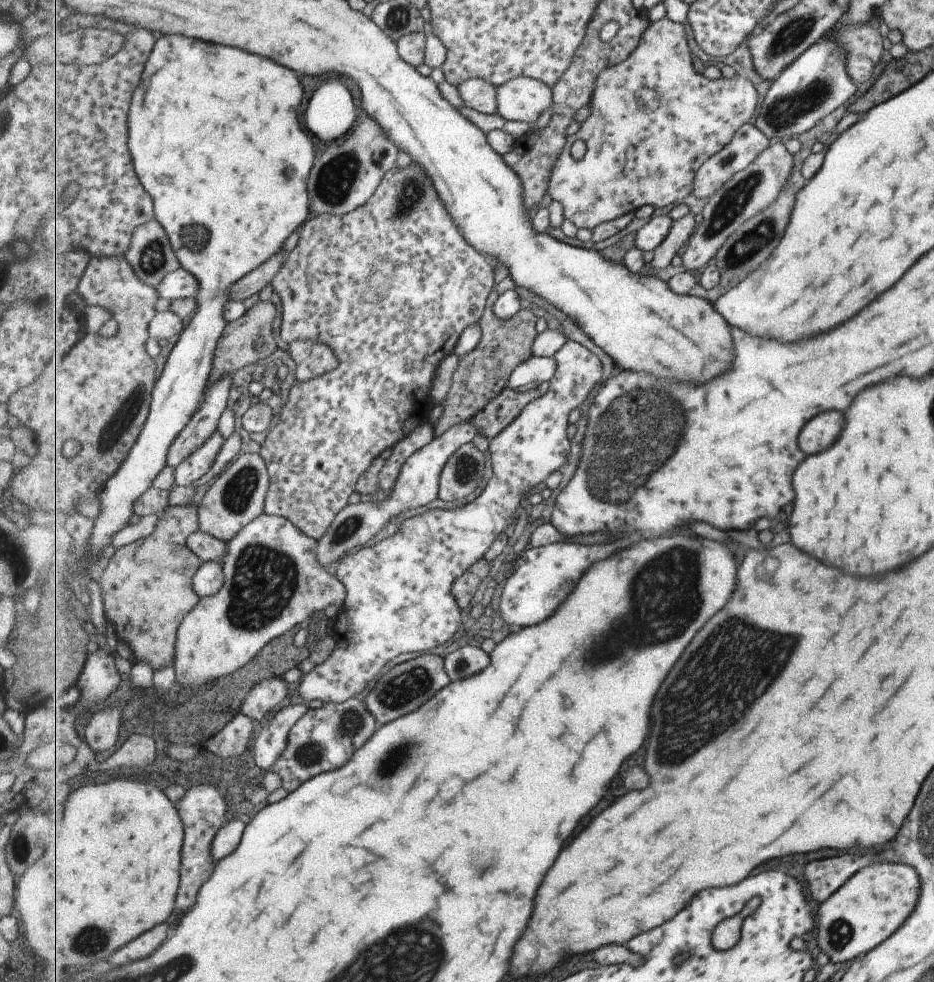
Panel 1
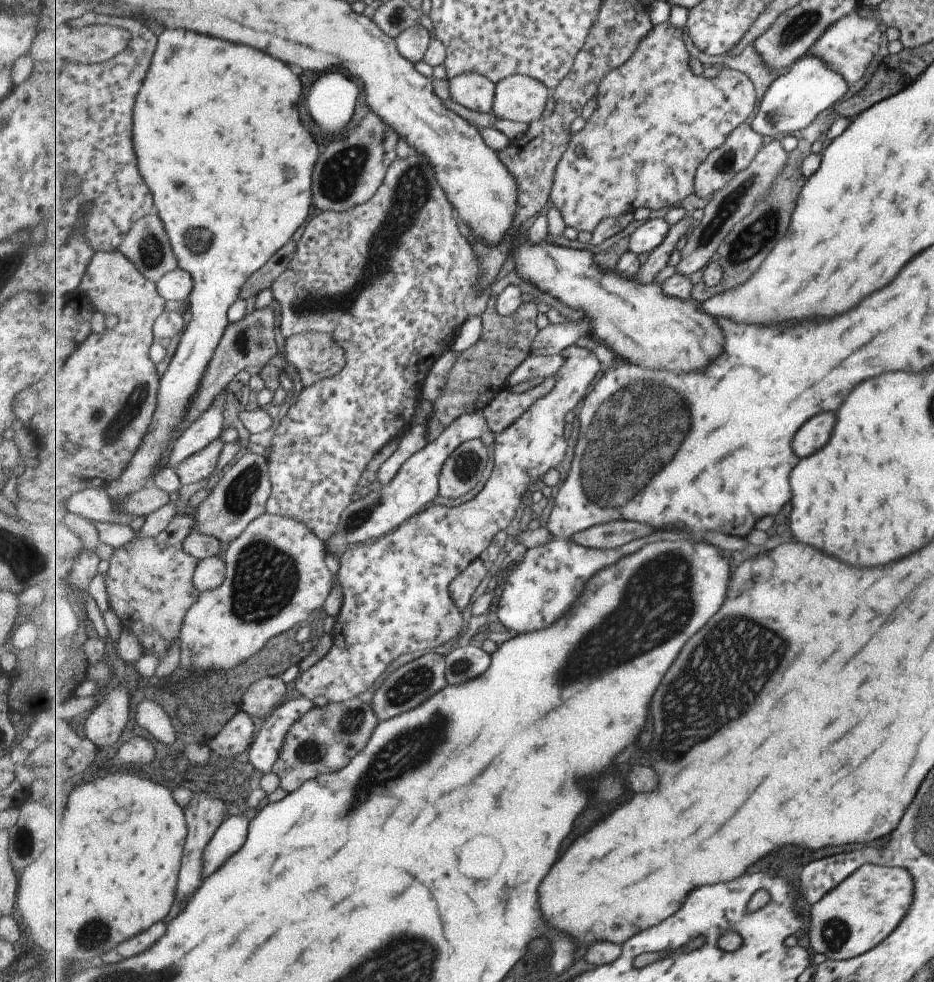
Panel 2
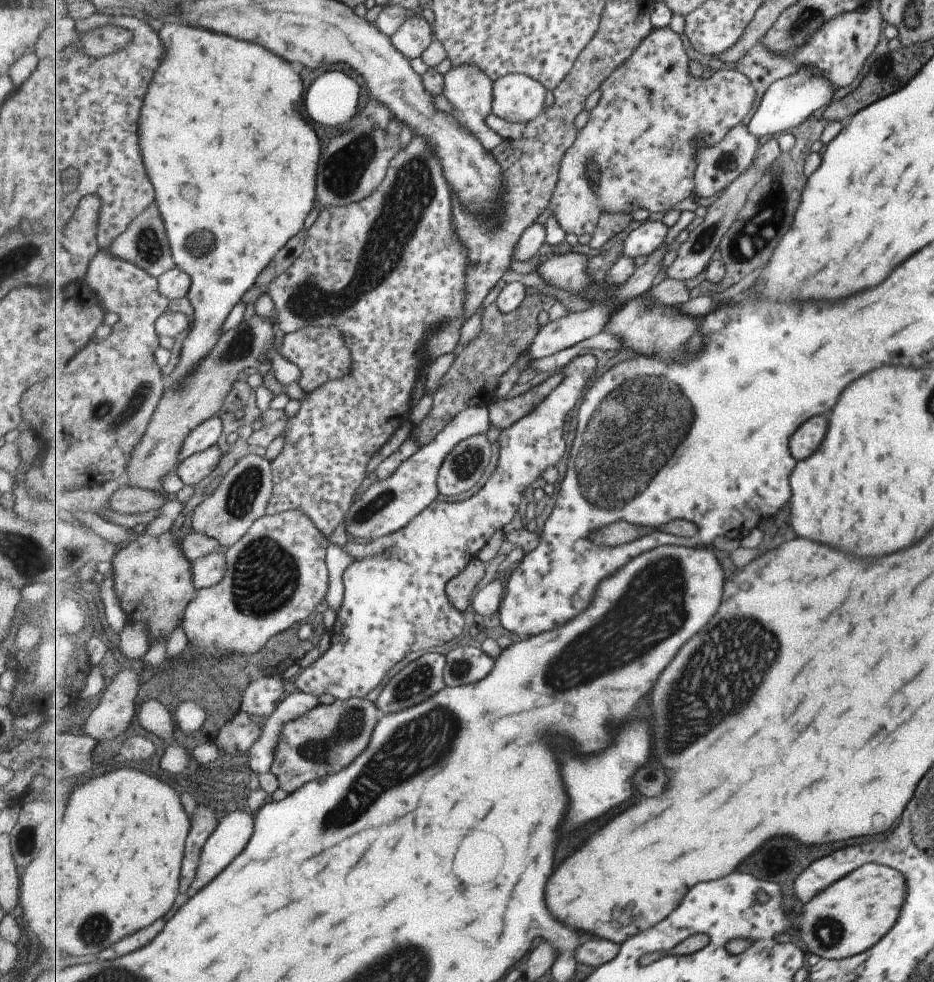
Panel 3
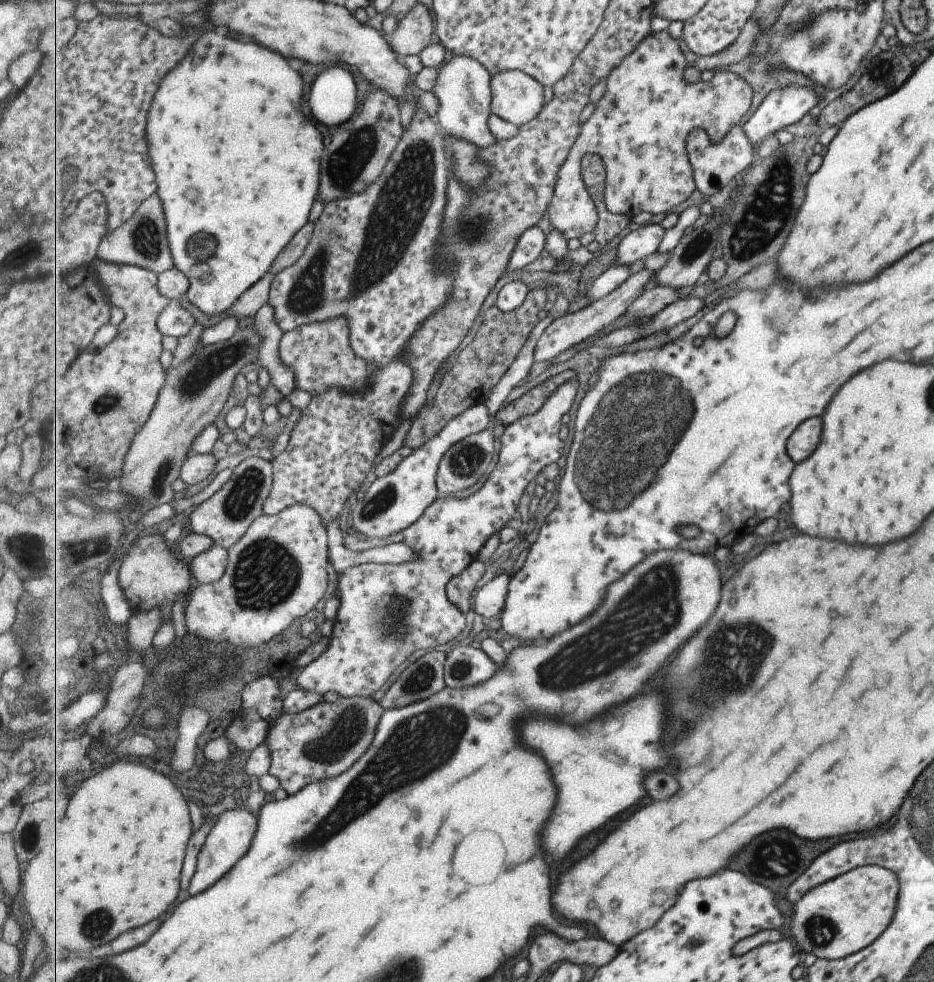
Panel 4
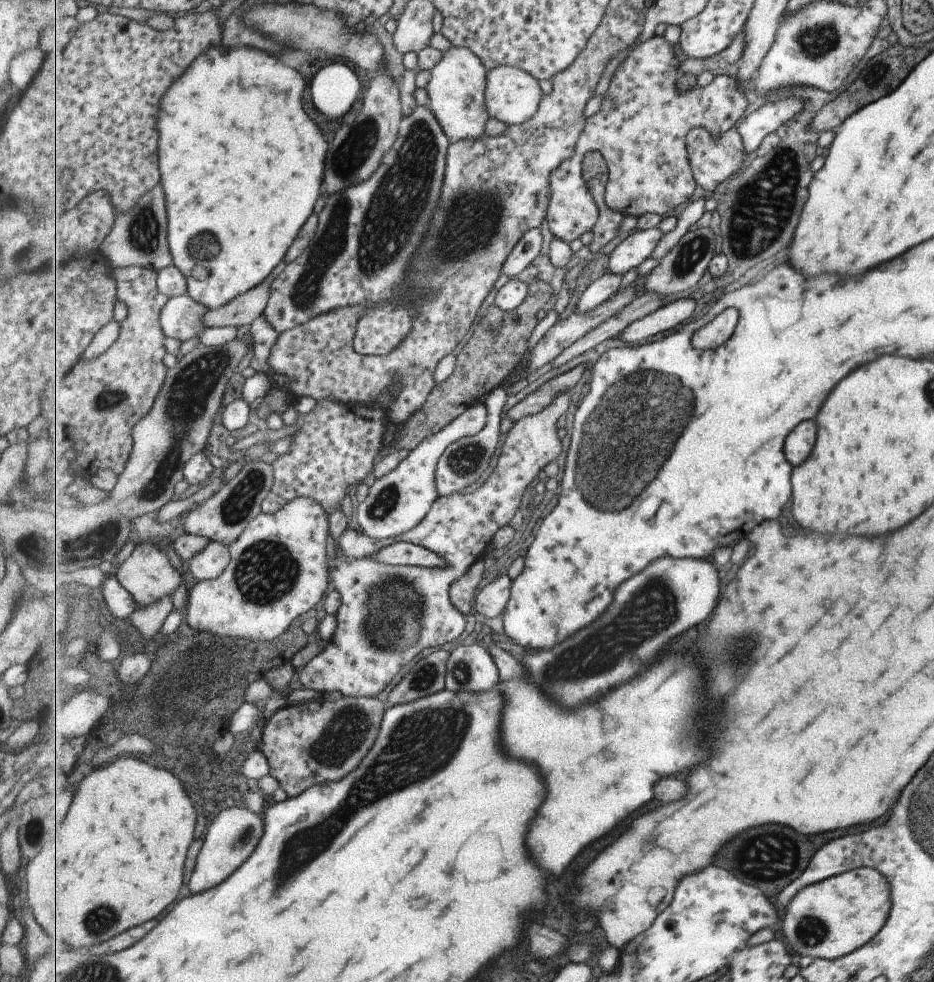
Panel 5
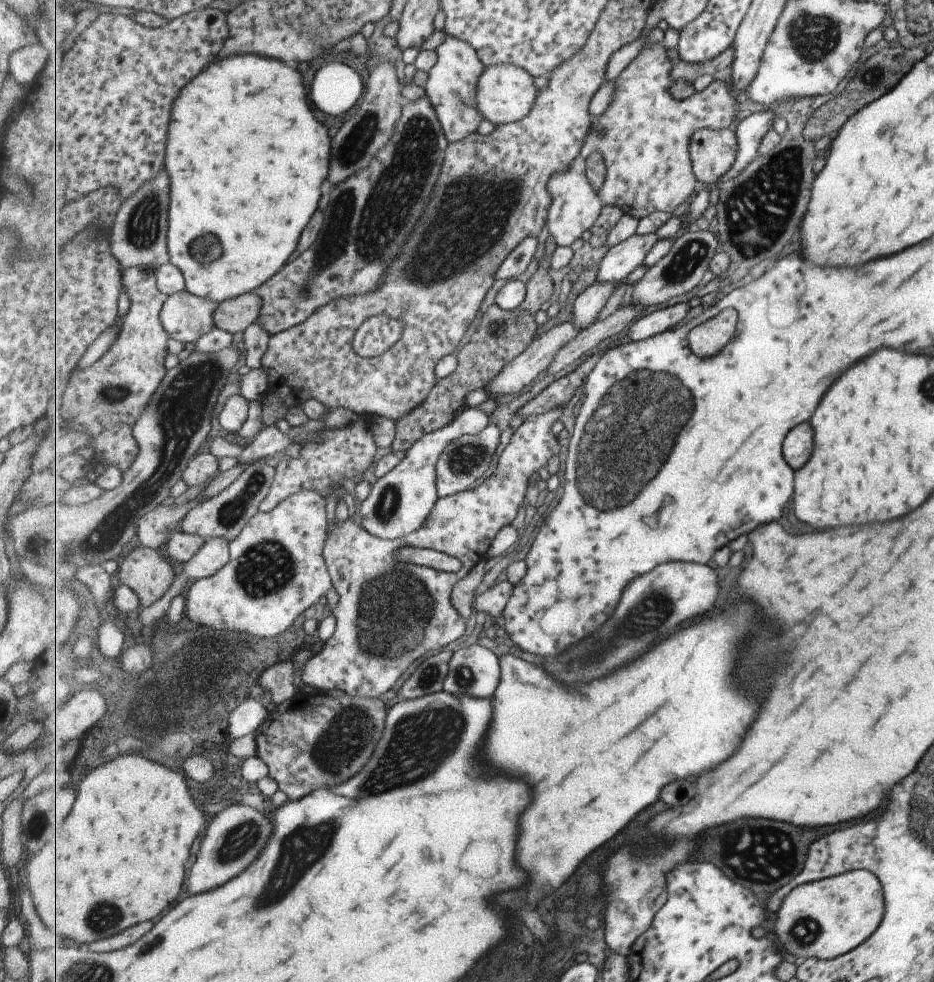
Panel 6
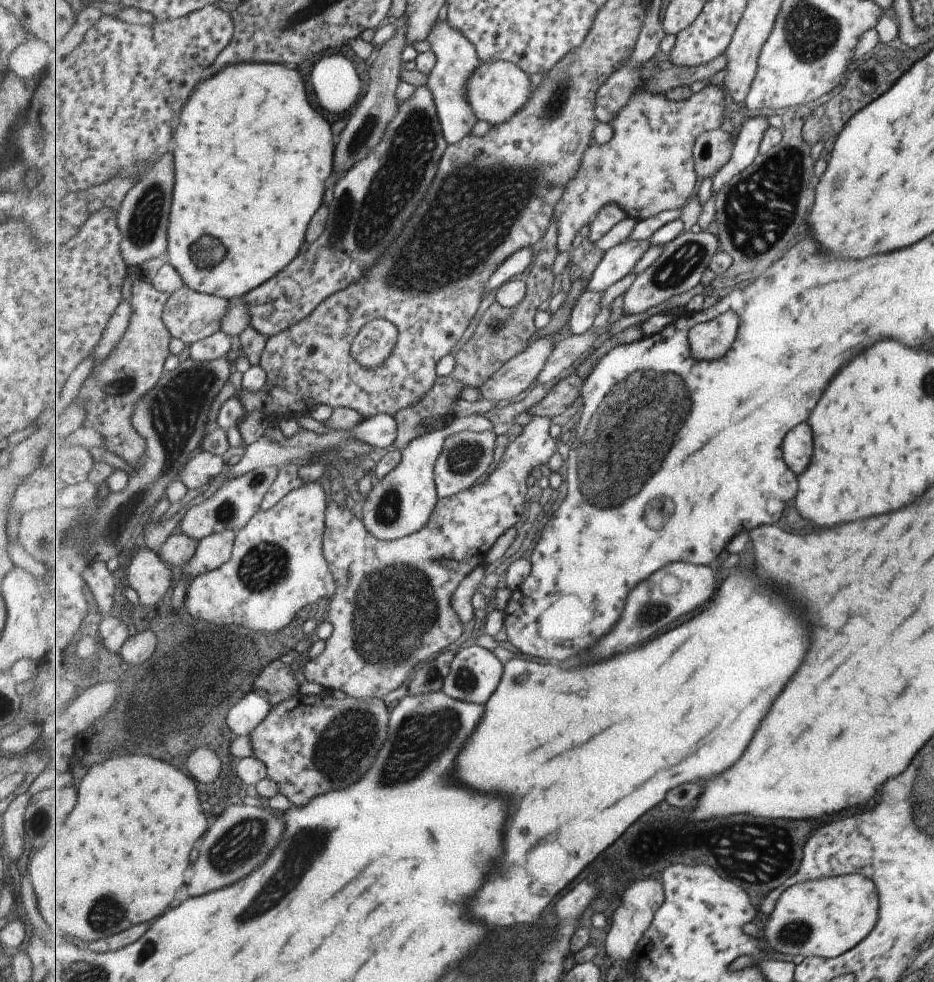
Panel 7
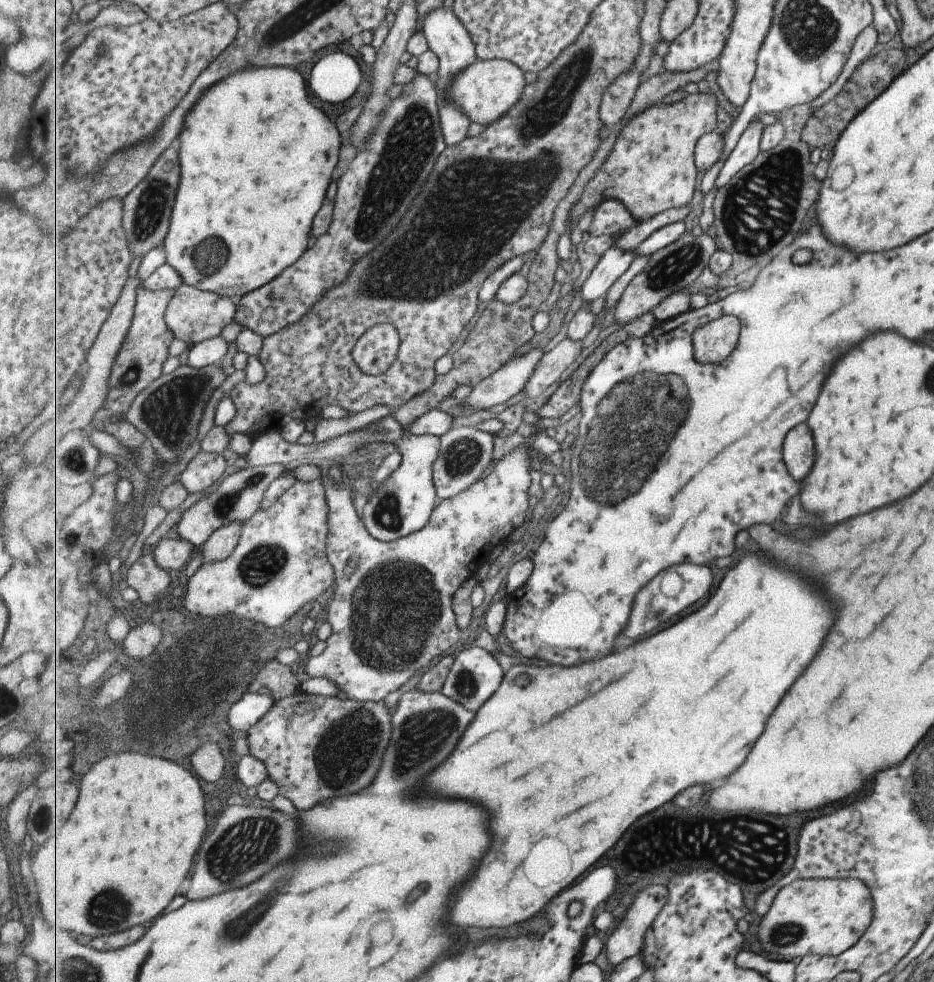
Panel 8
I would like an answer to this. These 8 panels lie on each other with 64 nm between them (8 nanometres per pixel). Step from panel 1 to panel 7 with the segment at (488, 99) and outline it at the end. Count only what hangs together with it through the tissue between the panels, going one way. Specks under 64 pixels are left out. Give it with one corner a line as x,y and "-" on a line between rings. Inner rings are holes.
448,18
436,22
428,39
431,40
432,51
437,55
438,61
433,72
428,75
426,86
433,91
433,96
436,98
445,138
448,139
448,144
455,144
468,137
471,128
479,120
473,106
469,104
468,86
473,80
473,74
477,74
477,70
480,69
482,62
476,46
469,38
465,38
465,34
461,34
460,30
453,28

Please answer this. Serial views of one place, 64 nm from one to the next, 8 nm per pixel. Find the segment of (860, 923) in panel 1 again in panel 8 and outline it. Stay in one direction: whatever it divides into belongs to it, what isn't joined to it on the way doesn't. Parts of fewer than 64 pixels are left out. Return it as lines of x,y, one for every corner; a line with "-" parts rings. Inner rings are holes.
859,878
797,879
777,894
769,914
762,917
757,936
763,952
767,954
777,954
783,958
803,958
810,954
837,956
860,940
872,924
873,917
870,887

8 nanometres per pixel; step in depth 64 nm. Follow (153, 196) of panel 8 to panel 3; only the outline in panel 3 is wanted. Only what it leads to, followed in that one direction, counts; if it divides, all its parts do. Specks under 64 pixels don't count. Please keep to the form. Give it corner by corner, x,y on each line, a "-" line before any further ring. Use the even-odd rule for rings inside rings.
155,203
129,225
127,232
116,238
116,241
107,249
107,252
115,258
136,263
143,270
149,271
155,278
161,278
168,270
177,267
164,218

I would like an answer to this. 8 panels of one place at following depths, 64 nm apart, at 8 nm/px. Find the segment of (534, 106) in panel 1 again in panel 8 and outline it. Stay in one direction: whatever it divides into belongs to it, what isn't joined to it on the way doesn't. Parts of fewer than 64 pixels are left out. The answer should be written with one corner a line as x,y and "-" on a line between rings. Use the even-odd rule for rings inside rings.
479,59
456,75
456,81
444,90
444,96
447,103
460,107
473,123
485,125
487,128
508,114
523,97
524,90
527,88
523,73
519,66
506,59
491,61

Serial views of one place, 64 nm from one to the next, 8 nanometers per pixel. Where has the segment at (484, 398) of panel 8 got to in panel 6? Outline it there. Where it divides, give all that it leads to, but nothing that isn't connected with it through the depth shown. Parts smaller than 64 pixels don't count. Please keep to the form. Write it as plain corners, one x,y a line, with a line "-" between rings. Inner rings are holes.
565,322
558,325
556,328
550,329
546,334
541,335
533,342
529,349
521,354
517,359
505,366
505,369
491,381
487,387
487,392
493,399
498,399
499,396
505,394
519,394
525,391
525,388
530,384
535,383
539,379
539,374
544,370
547,371
548,367
553,363
558,351
570,341
573,341
581,331
579,331
575,324
572,322

